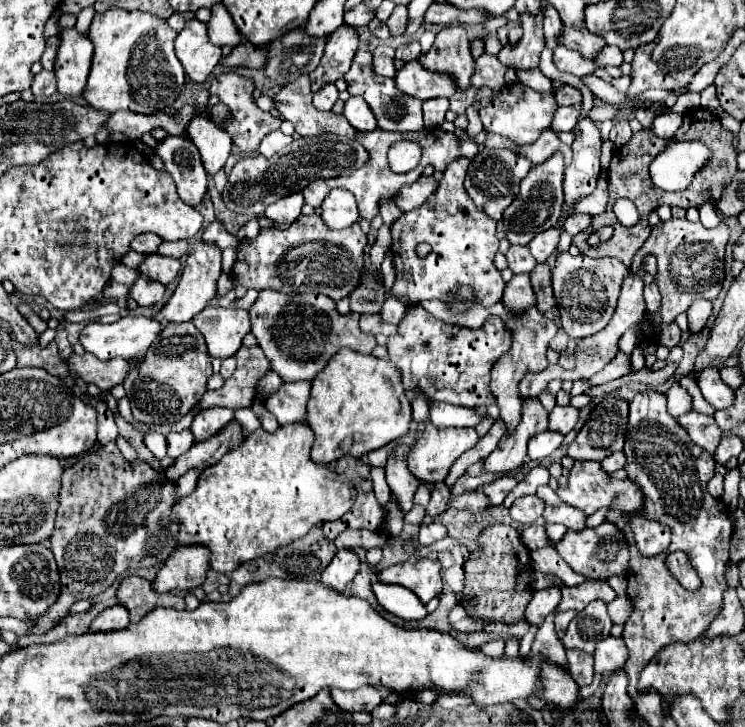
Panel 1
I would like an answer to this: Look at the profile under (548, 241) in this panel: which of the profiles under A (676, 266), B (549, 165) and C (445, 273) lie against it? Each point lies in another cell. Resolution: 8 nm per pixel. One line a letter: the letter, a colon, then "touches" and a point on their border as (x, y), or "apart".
A: apart
B: touches (540, 232)
C: apart

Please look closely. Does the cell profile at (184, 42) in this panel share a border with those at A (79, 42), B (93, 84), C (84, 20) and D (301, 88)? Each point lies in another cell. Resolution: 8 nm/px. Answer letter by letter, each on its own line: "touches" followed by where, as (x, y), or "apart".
A: apart
B: touches (178, 58)
C: apart
D: apart

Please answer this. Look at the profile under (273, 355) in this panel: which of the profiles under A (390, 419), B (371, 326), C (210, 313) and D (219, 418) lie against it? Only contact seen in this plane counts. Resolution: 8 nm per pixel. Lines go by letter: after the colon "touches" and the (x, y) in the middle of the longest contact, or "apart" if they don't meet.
A: touches (335, 353)
B: touches (362, 330)
C: touches (249, 320)
D: apart

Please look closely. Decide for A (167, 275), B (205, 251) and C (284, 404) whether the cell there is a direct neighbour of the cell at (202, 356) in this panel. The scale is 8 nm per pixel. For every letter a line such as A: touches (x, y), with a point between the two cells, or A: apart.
A: apart
B: touches (180, 323)
C: apart

